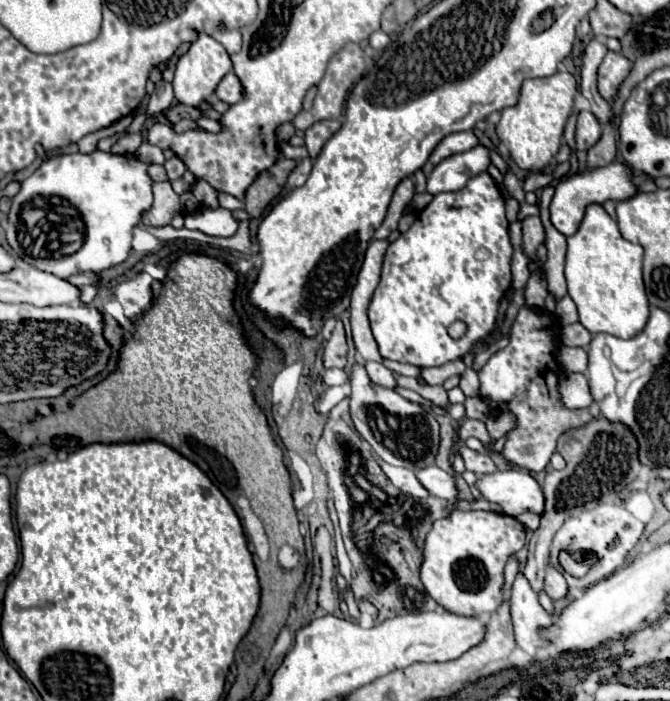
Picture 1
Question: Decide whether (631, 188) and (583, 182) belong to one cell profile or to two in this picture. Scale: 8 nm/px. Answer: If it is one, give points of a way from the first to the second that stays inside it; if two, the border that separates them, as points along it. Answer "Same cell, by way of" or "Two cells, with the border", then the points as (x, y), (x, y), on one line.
Same cell, by way of (608, 181)

